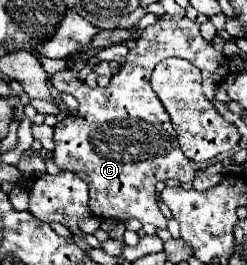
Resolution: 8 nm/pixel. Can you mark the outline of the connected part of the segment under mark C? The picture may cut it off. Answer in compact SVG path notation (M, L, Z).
M171 18L157 20L143 30L137 46L129 50L125 64L105 88L97 86L89 90L75 70L63 70L51 76L51 82L59 92L71 94L79 102L77 116L63 118L55 126L55 150L51 152L51 160L59 166L59 170L71 170L89 184L89 210L97 218L121 222L137 218L143 224L167 228L167 218L155 198L155 184L167 178L191 184L195 178L193 172L211 166L211 160L197 163L183 156L171 120L161 100L149 86L153 68L171 56L185 58L201 70L203 92L207 98L213 98L217 82L225 76L223 70L229 70L229 58L217 52L199 34L197 22L189 18Z

